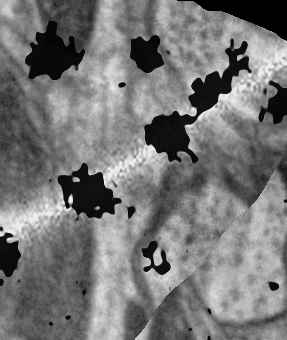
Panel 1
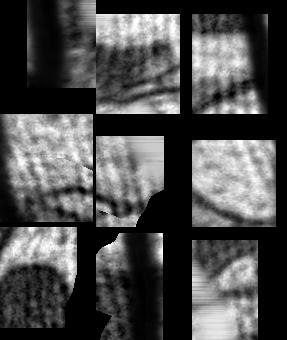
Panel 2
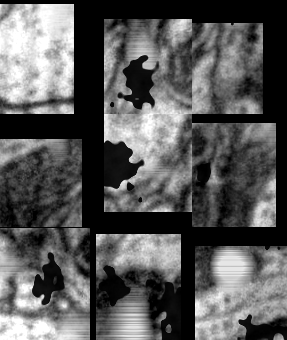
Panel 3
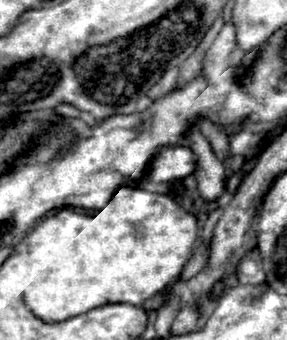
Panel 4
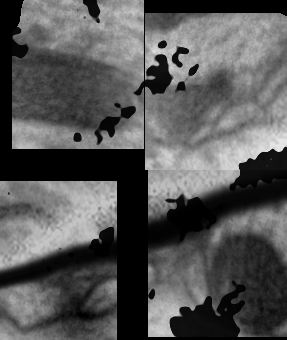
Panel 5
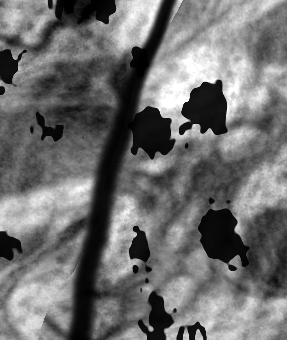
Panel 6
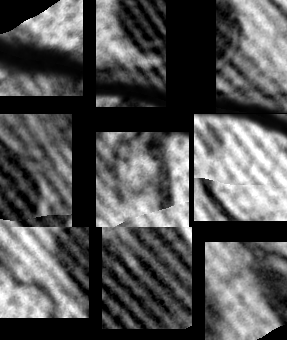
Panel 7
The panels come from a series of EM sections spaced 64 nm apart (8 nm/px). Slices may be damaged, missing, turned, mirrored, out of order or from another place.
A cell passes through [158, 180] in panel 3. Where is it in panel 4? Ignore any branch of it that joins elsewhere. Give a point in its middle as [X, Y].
[200, 259]

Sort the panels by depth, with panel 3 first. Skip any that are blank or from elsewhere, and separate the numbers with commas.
3, 7, 4, 1, 6, 5, 2

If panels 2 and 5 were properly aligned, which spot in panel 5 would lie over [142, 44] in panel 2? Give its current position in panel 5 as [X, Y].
[202, 83]

